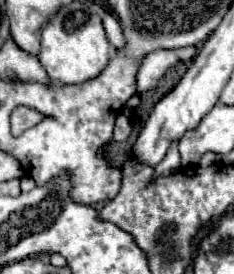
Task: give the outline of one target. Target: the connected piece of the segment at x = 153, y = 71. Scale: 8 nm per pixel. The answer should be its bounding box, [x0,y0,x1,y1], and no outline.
[138,46,196,92]

